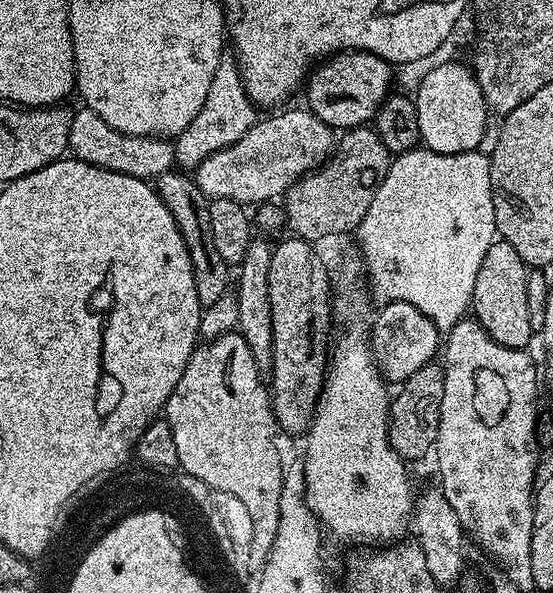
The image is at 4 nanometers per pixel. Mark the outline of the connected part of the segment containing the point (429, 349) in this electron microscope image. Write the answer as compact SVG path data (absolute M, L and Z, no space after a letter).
M404 301L384 303L383 310L372 321L369 341L380 374L391 384L401 384L417 369L432 361L441 346L441 332L419 308Z

